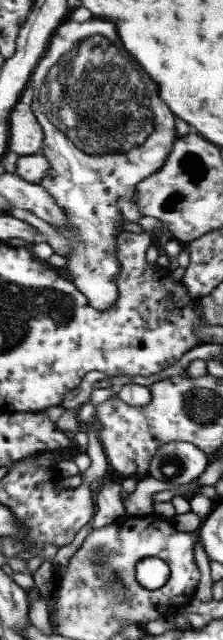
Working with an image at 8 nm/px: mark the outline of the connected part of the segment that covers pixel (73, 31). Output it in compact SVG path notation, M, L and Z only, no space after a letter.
M92 17L90 20L80 23L66 20L65 23L57 30L57 33L52 39L51 45L47 50L47 53L42 57L41 63L37 66L35 73L33 74L33 85L35 85L35 94L33 97L32 106L36 111L38 118L44 125L46 133L46 144L42 151L52 163L52 170L46 175L46 178L39 184L43 189L49 189L51 195L57 199L57 205L61 205L61 208L67 210L69 215L69 224L67 226L61 226L57 228L57 233L65 237L71 243L71 253L67 257L67 266L64 269L65 274L71 278L79 286L82 292L85 292L90 299L90 303L93 307L100 309L101 311L107 311L116 306L121 295L120 288L120 276L124 270L124 265L121 264L119 237L121 233L127 233L125 227L121 227L120 221L130 221L132 223L138 223L138 221L145 217L145 213L141 211L141 205L139 200L140 183L147 178L151 178L158 171L161 171L164 165L168 162L168 159L172 155L172 151L176 147L176 141L180 138L177 133L177 117L174 111L171 111L171 107L161 99L161 89L159 89L159 83L145 71L145 67L129 53L129 49L125 49L125 43L119 35L118 25L115 25L114 21L105 21L103 18Z

